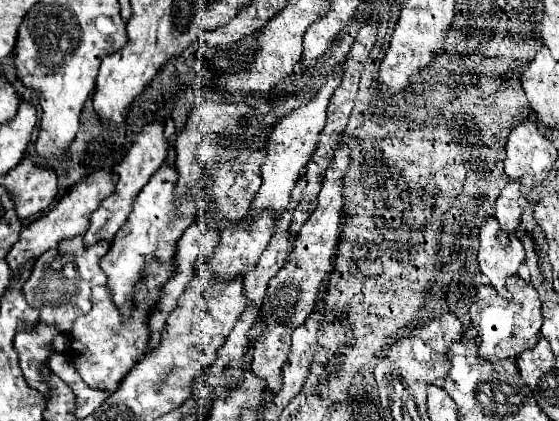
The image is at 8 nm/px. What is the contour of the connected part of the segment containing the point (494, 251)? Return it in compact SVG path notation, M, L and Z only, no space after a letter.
M486 221L480 231L478 247L478 265L480 271L490 279L498 289L498 294L505 299L512 299L506 288L508 275L516 275L518 267L524 261L524 247L516 235L500 237L500 227L494 221Z

